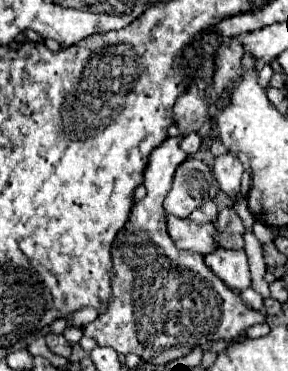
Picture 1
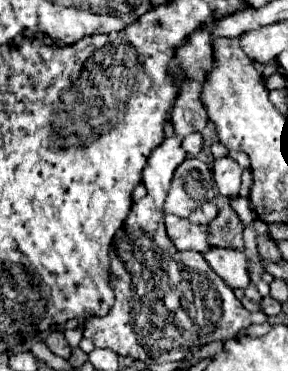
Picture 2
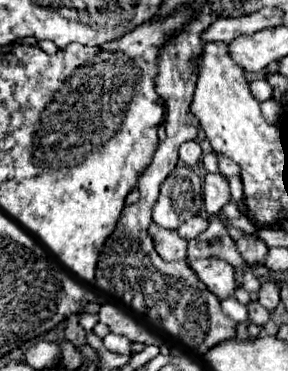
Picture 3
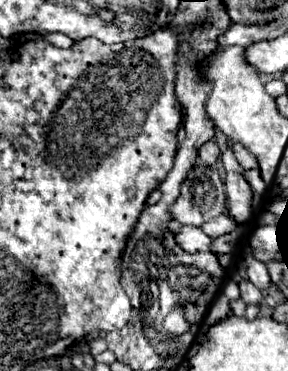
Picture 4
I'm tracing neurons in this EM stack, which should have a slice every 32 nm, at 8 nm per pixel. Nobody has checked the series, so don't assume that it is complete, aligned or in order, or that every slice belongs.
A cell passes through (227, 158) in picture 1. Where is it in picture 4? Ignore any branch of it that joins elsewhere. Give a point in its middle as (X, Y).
(238, 190)

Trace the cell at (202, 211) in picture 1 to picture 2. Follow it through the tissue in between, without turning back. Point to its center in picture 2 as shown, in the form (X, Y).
(207, 213)

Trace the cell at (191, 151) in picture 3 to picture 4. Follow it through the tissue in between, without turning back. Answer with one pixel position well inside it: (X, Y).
(210, 153)

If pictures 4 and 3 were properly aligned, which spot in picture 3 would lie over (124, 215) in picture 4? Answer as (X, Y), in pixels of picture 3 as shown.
(102, 212)

